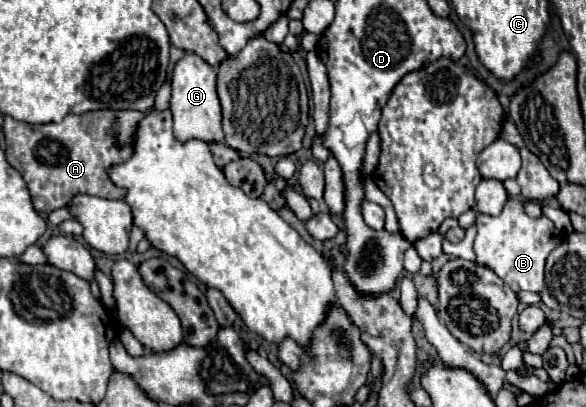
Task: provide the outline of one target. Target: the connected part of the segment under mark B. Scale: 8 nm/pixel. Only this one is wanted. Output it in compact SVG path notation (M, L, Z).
M509 199L503 211L497 217L477 215L477 237L473 251L477 261L493 269L515 293L517 291L535 291L539 293L545 285L545 259L549 253L561 245L563 233L559 233L545 215L533 219L523 211L523 203Z

